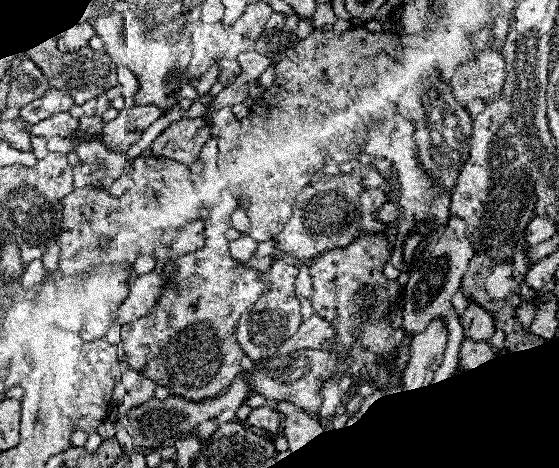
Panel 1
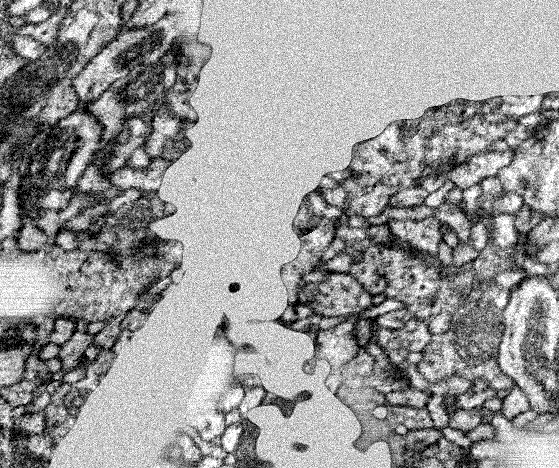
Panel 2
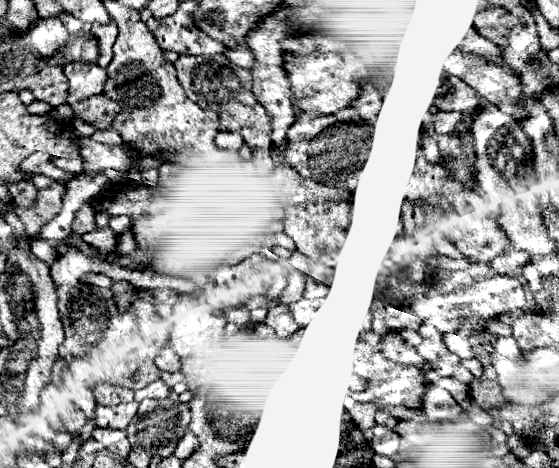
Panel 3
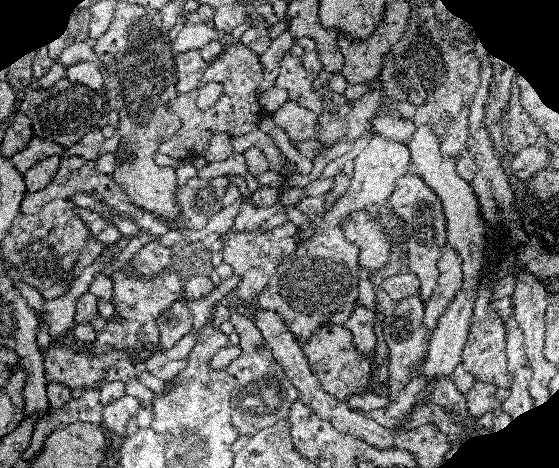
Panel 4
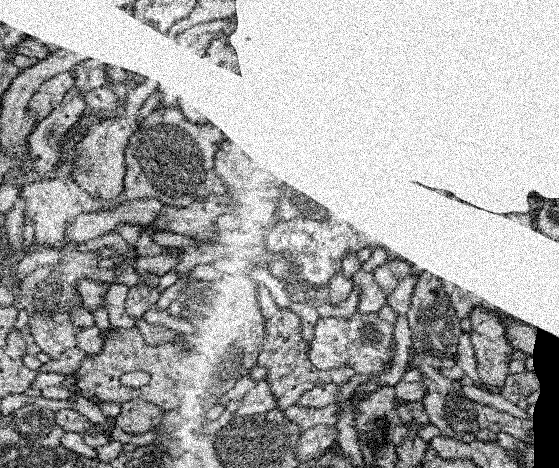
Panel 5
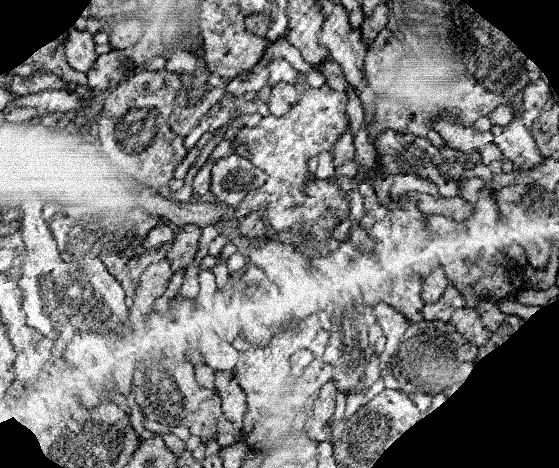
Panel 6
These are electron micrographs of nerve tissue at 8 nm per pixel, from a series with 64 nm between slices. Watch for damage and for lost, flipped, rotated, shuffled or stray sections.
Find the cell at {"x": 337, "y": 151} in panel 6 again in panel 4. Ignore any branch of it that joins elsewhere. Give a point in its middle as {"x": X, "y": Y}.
{"x": 58, "y": 314}

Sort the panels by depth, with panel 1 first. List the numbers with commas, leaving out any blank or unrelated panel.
1, 2, 3, 4, 5, 6

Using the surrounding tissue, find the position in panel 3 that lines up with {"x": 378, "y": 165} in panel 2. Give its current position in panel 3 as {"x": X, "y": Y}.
{"x": 196, "y": 128}

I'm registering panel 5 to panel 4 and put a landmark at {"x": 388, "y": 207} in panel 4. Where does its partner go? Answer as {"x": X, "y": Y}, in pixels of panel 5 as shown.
{"x": 69, "y": 167}

